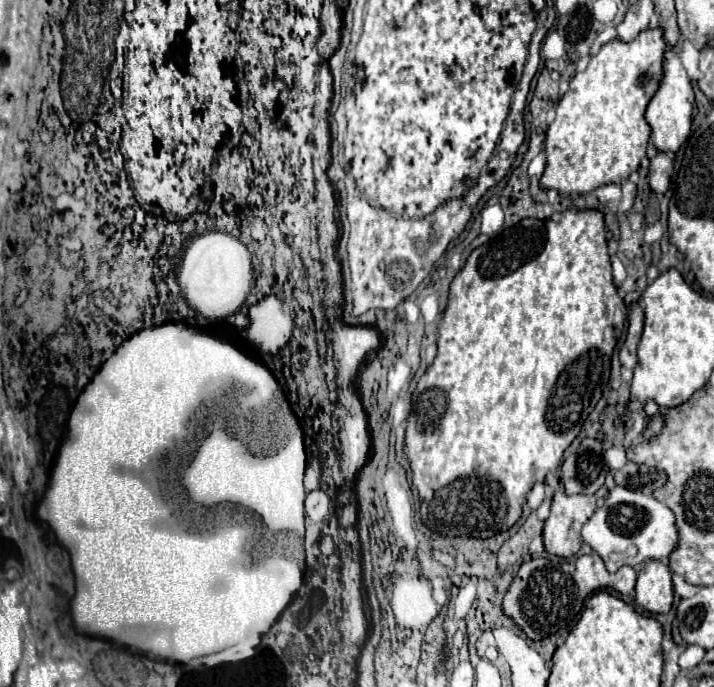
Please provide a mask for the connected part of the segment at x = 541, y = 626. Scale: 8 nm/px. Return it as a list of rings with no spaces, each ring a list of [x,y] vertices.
[[[595,552],[575,560],[561,560],[557,564],[553,564],[549,558],[533,558],[523,562],[513,578],[503,598],[503,614],[509,616],[517,628],[527,634],[527,638],[543,640],[557,630],[567,628],[575,620],[587,594],[601,588],[613,588],[615,592],[629,596],[635,588],[635,576],[635,570],[627,566],[619,568],[615,574],[609,574],[603,560]]]

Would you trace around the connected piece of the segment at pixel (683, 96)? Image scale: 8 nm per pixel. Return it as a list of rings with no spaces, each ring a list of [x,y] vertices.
[[[667,50],[663,54],[663,78],[659,82],[659,88],[645,110],[645,120],[651,126],[651,140],[657,150],[661,152],[677,152],[679,146],[685,142],[691,130],[691,122],[697,114],[695,98],[693,98],[693,86],[691,80],[681,66],[679,56],[673,50]]]

